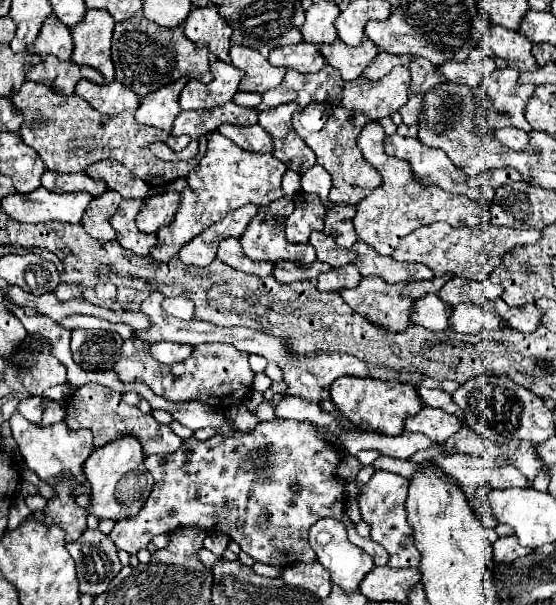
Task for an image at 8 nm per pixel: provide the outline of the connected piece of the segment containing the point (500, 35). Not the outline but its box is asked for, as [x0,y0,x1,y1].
[487,27,537,71]

